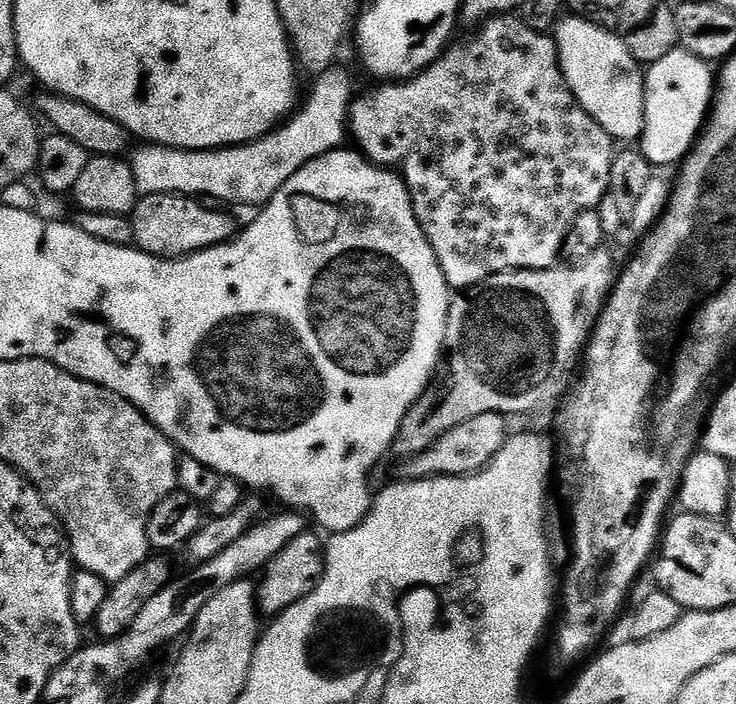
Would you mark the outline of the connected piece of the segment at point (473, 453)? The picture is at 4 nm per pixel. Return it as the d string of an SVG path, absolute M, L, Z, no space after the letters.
M491 412L454 426L454 430L442 434L425 452L412 457L407 475L413 480L431 480L434 476L472 476L483 472L509 438L510 429L504 420L507 419L501 413Z

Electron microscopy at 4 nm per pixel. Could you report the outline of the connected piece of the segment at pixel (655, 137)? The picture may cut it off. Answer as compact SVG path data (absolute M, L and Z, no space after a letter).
M677 50L654 62L644 78L644 134L638 141L639 151L654 166L679 165L692 151L714 99L714 72L694 54Z

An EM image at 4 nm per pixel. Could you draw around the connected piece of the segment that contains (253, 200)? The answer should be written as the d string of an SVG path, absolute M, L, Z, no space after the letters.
M337 62L315 77L313 84L316 85L304 109L302 104L287 123L253 143L207 150L164 148L149 143L140 146L130 156L137 193L207 198L209 201L221 200L224 204L267 204L282 186L286 186L286 182L290 182L290 178L294 178L294 174L298 174L298 170L302 170L302 166L345 147L350 136L348 112L352 108L354 91L352 76L342 64Z

